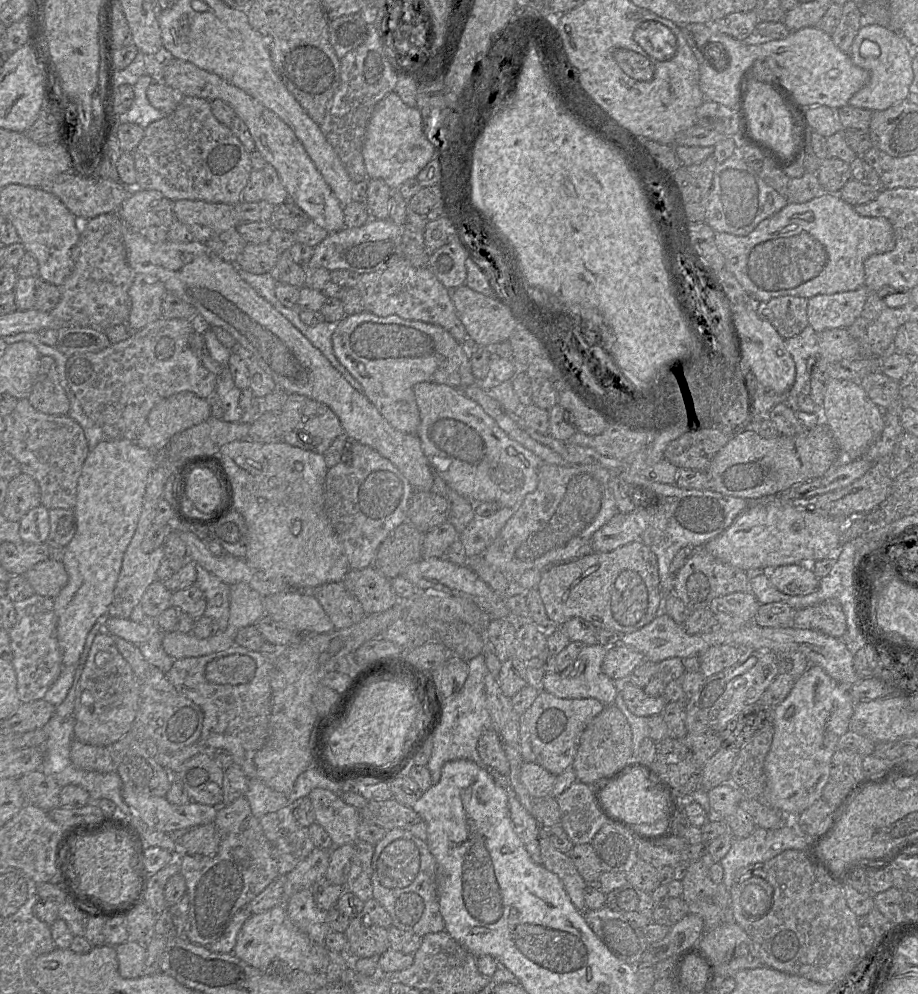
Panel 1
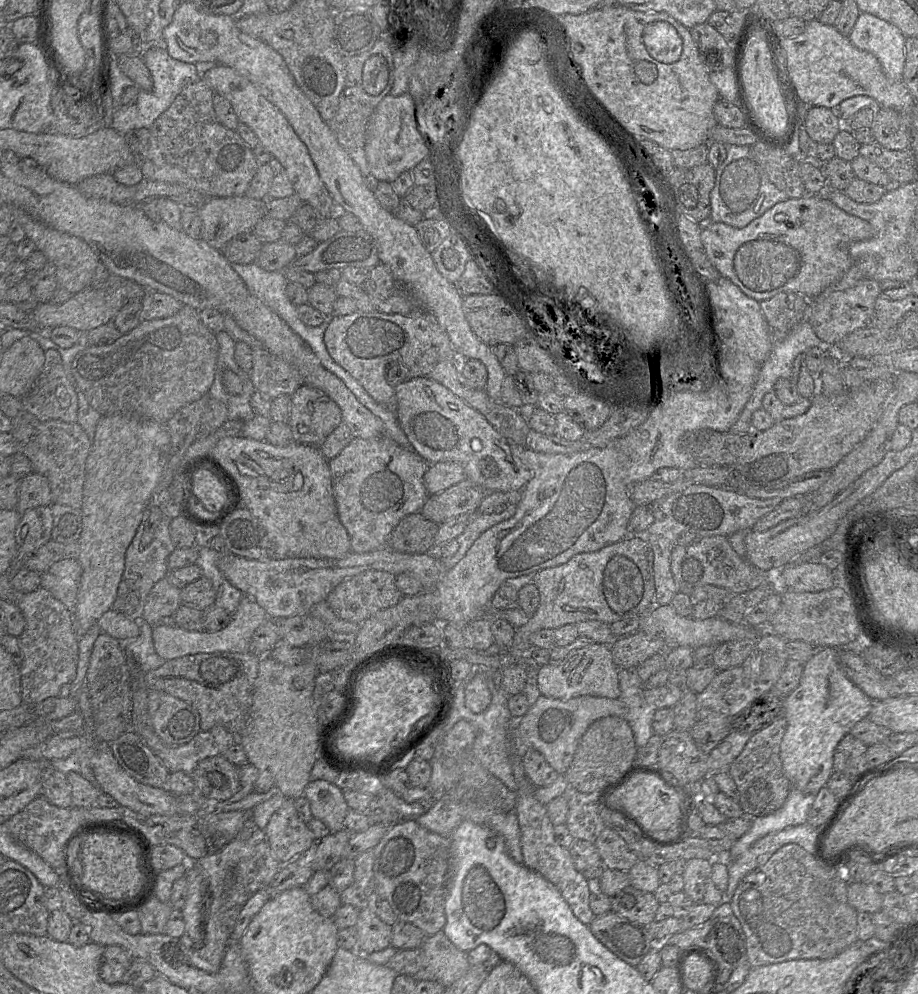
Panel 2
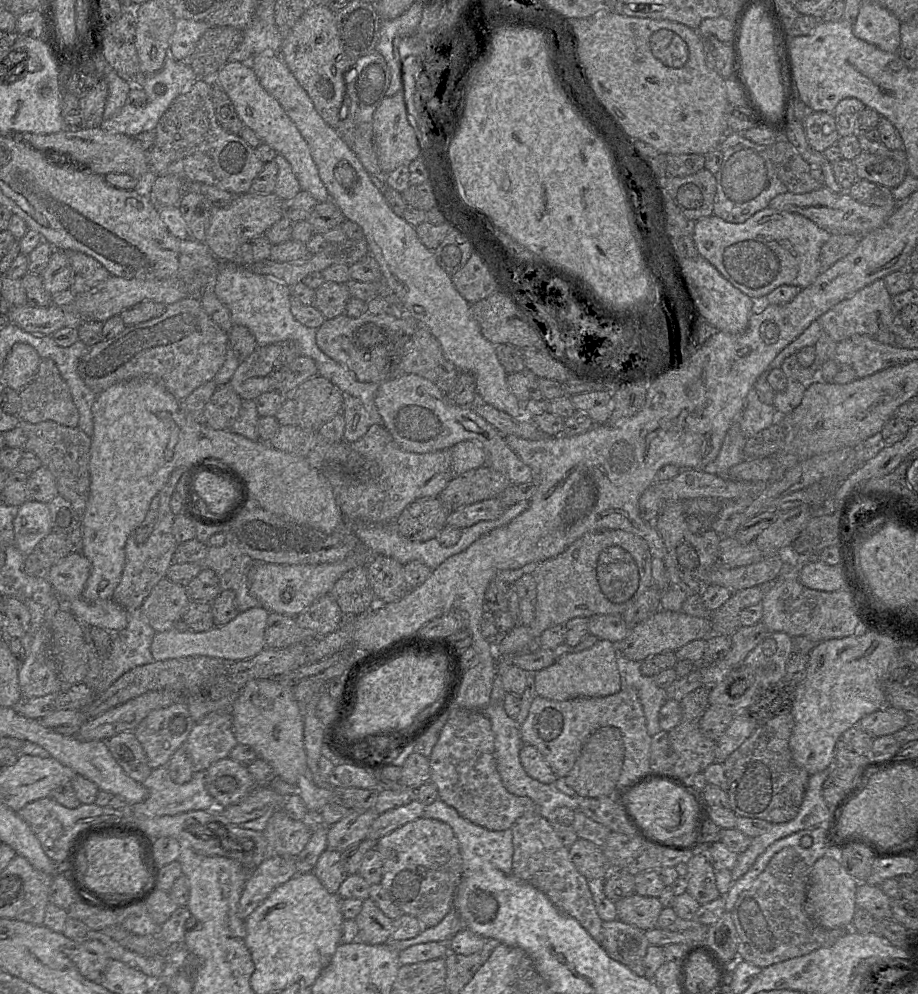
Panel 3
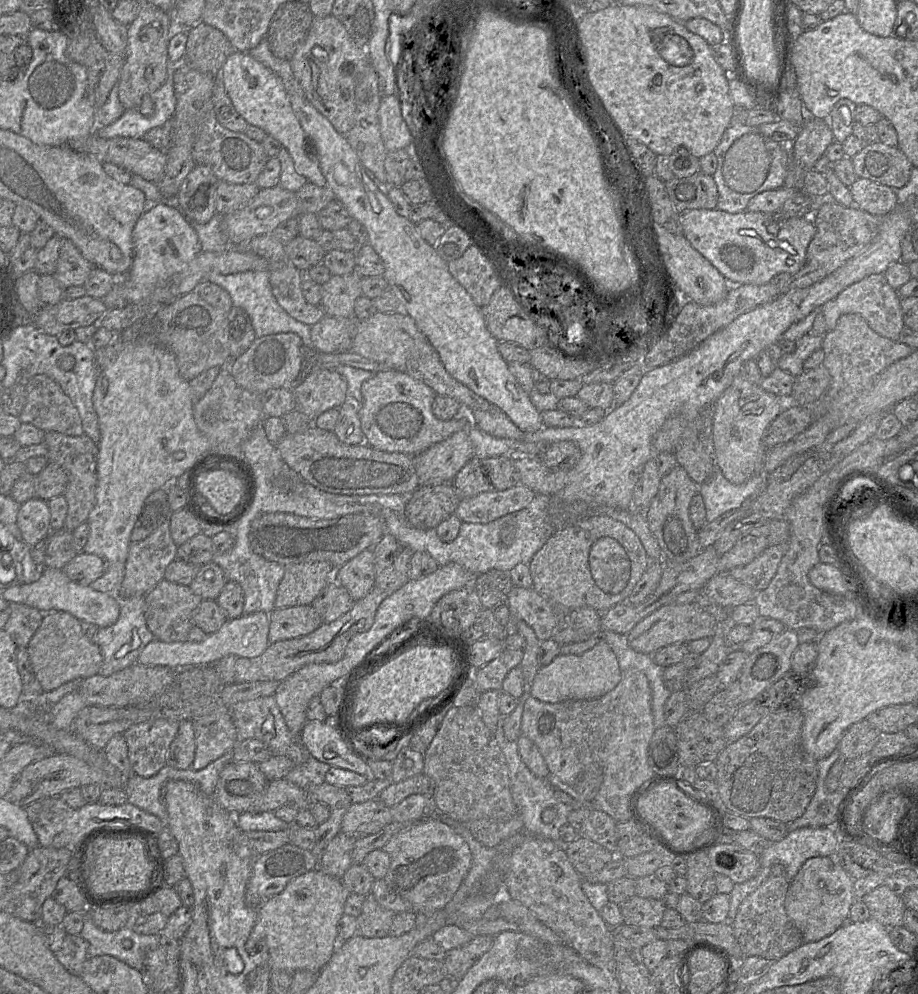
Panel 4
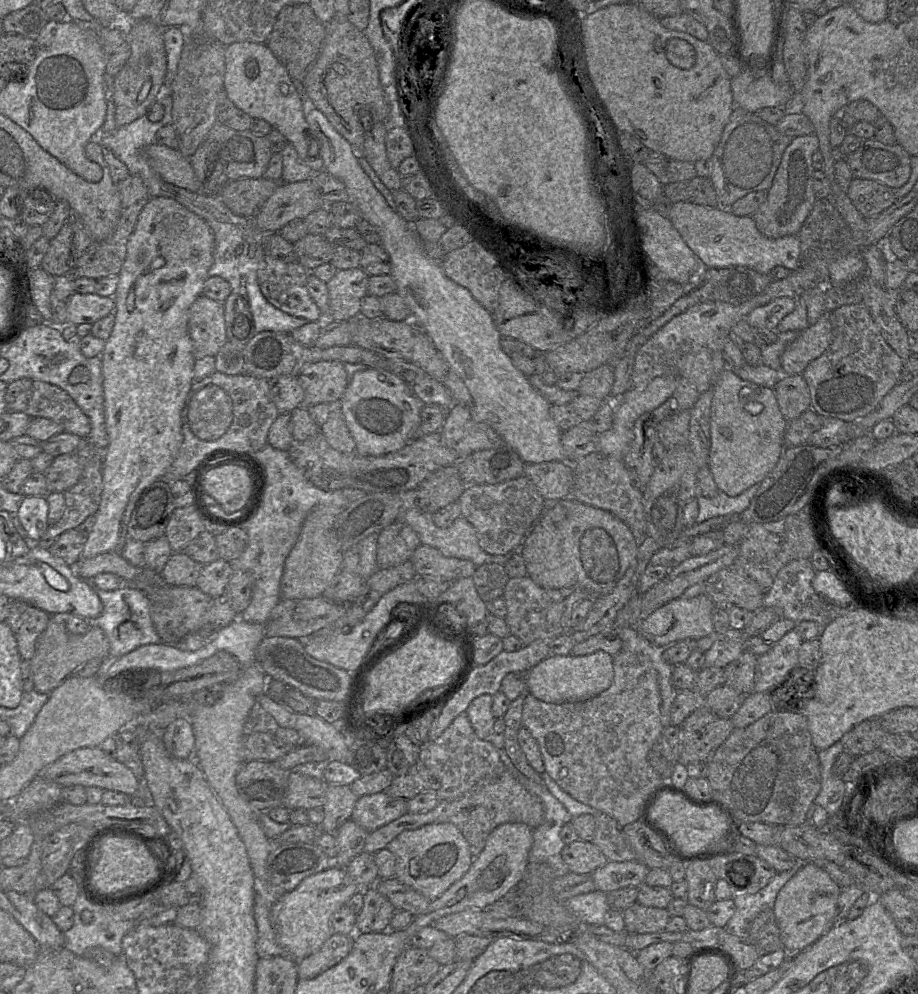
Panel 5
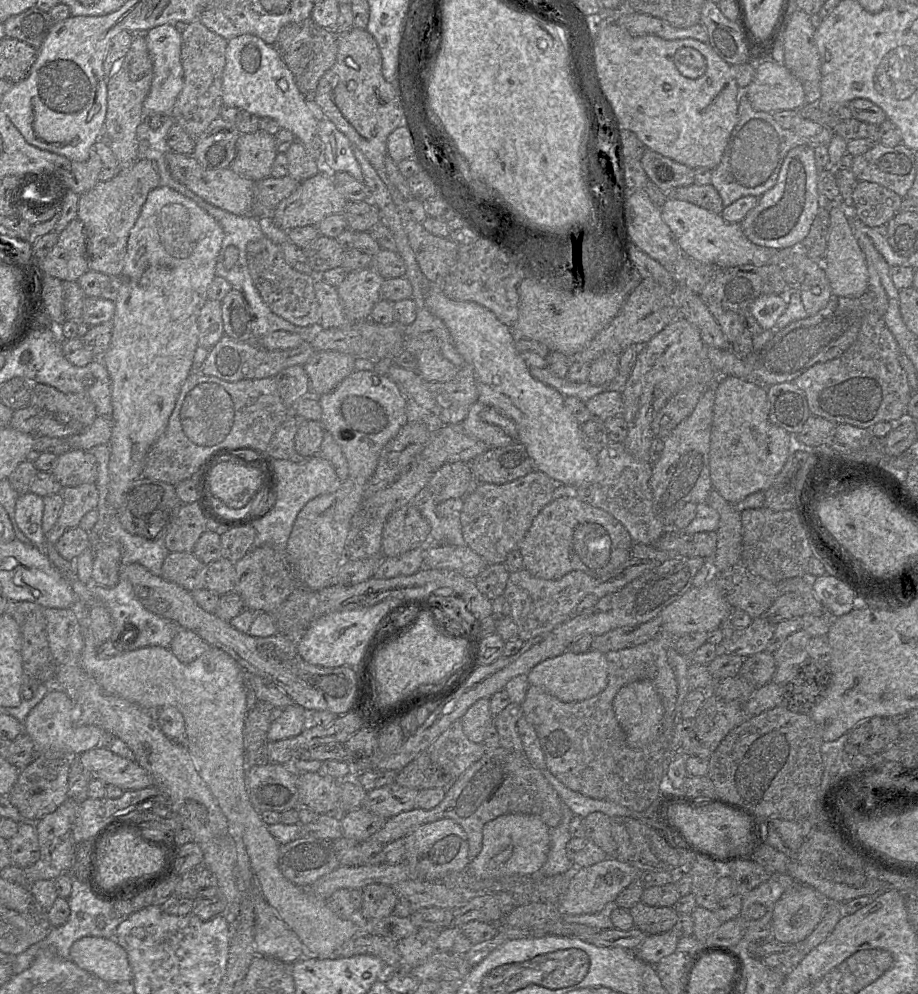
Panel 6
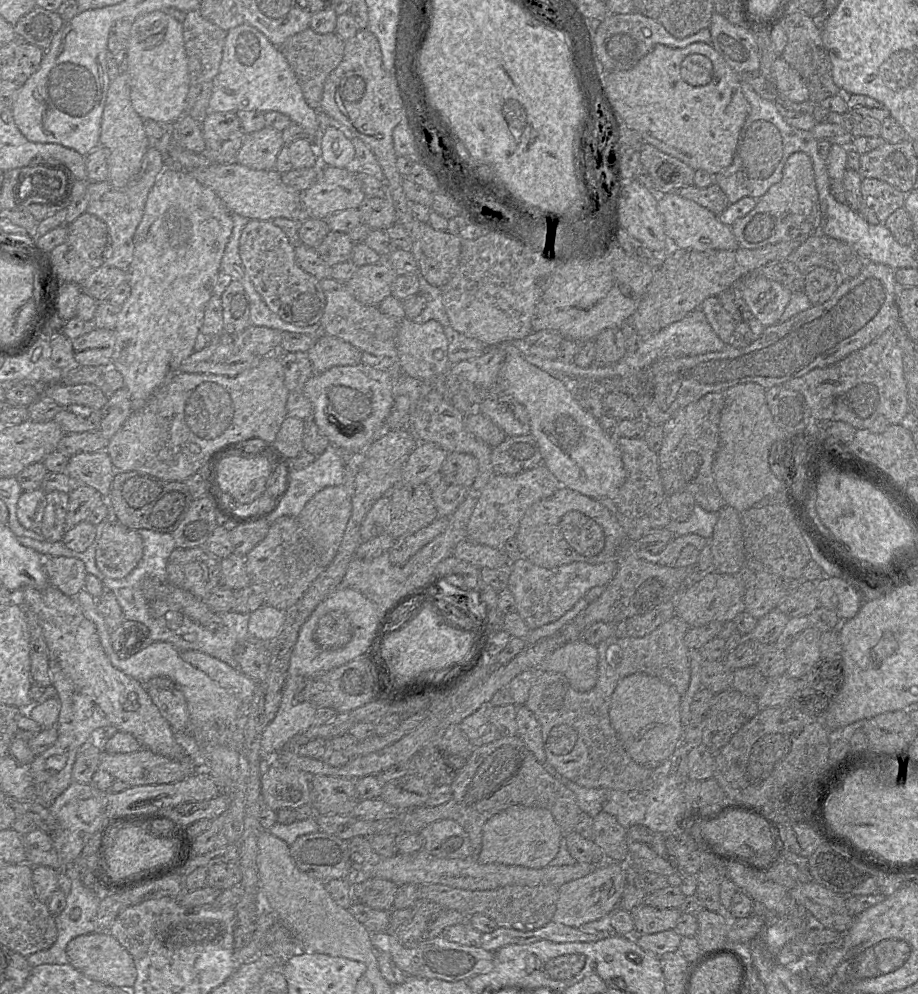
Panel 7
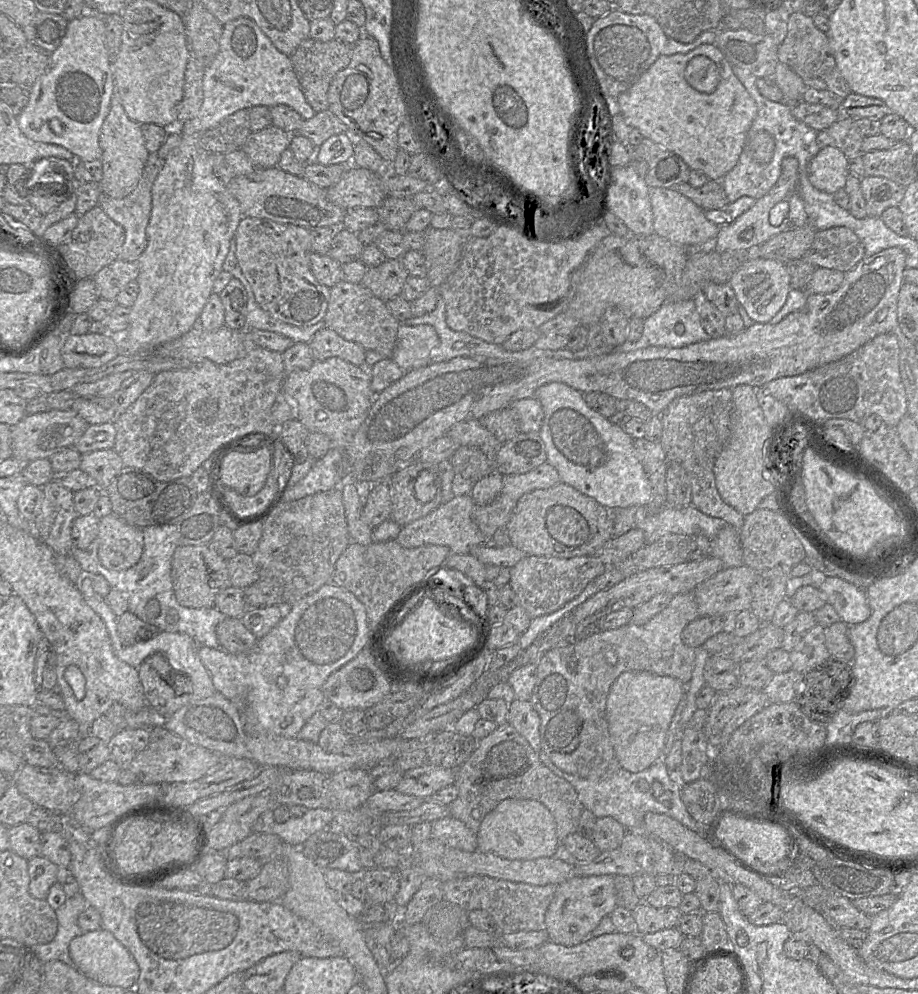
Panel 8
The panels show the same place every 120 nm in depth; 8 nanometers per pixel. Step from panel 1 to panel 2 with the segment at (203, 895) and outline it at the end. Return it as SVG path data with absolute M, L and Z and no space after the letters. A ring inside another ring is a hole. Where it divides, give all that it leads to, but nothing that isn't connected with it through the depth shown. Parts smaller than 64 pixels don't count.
M250 813L238 834L222 849L187 862L194 863L203 880L201 933L198 940L191 939L186 933L179 939L196 968L216 973L231 942L231 933L241 909L257 891L268 888L282 865L274 857L264 830L254 823Z

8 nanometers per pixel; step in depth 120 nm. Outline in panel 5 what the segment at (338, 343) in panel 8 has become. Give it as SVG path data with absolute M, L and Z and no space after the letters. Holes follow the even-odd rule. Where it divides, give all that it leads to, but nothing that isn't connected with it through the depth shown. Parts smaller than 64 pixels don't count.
M320 361L306 365L298 379L304 390L302 406L306 408L340 400L348 386L344 363L339 361Z

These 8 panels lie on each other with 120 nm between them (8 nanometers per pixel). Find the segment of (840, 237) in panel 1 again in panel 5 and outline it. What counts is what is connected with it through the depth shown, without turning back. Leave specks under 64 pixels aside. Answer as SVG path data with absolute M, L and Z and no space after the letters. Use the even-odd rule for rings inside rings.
M676 202L671 207L668 219L707 268L745 266L762 274L770 274L776 266L783 266L791 271L800 267L798 236L795 234L777 239L768 238L758 230L752 216L736 216L722 207Z

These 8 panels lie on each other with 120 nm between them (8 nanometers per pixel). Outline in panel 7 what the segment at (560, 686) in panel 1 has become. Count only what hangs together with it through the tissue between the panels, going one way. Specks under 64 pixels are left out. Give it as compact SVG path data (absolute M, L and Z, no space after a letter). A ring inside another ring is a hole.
M581 637L557 648L548 655L538 670L564 675L578 692L591 690L598 678L598 651Z

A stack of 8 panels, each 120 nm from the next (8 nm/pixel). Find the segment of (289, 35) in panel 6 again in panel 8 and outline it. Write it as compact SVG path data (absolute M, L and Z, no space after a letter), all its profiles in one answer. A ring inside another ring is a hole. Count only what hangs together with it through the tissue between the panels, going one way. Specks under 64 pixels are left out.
M307 38L299 44L290 61L297 76L302 92L315 112L328 109L327 92L337 72L348 66L351 60L351 45L337 39L327 42Z

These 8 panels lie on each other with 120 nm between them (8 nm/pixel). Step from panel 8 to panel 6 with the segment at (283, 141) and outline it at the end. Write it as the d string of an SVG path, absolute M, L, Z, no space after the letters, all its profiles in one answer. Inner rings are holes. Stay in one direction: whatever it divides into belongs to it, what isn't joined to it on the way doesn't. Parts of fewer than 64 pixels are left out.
M260 129L254 133L240 134L230 168L256 182L271 176L277 154L274 135Z

